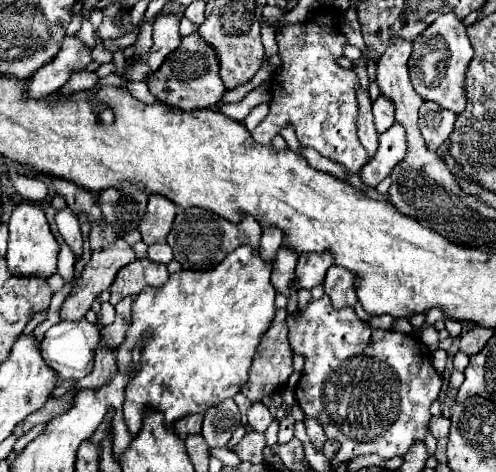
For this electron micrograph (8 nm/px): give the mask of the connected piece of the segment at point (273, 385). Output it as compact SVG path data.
M280 308L274 314L270 328L260 340L256 358L250 368L250 378L242 388L242 394L248 400L262 400L262 396L276 392L282 384L288 382L292 374L292 348L288 344L288 324L286 308Z

